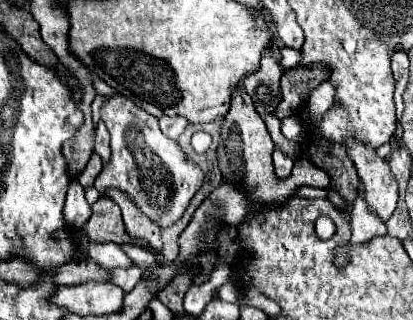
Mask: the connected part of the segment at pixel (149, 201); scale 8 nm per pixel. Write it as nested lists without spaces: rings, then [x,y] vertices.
[[[121,94],[111,96],[103,104],[101,120],[111,134],[111,160],[103,164],[103,170],[95,178],[93,186],[101,192],[101,196],[105,196],[109,188],[117,188],[125,192],[153,224],[159,228],[173,226],[203,186],[203,170],[181,150],[175,140],[163,136],[155,116],[139,110]]]

